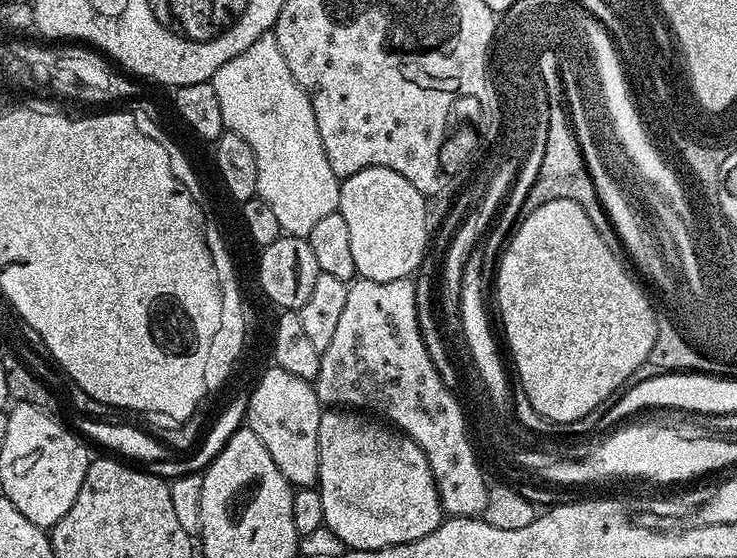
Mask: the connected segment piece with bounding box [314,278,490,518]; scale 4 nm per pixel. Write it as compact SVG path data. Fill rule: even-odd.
M357 278L348 284L346 307L342 310L330 346L320 354L320 369L314 387L321 405L335 406L340 410L377 412L372 414L385 416L380 418L409 436L426 454L426 462L430 462L440 506L448 516L483 517L490 484L484 481L484 472L476 461L478 452L470 435L465 409L444 384L424 345L416 312L416 286L411 279L370 282Z

